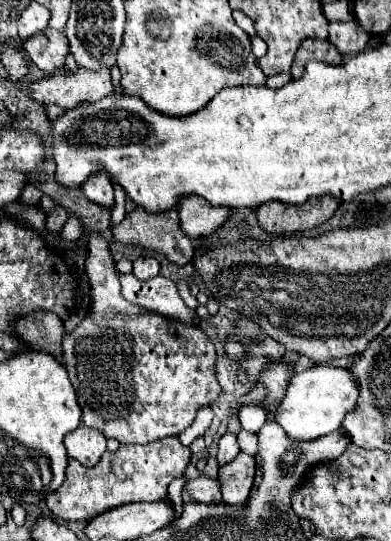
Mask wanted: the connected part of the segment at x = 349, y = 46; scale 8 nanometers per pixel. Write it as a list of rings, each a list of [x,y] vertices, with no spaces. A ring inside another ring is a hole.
[[[348,21],[348,23],[330,23],[330,37],[328,41],[342,53],[360,53],[366,49],[370,35],[364,33],[364,29],[360,29],[360,25],[356,21]]]

